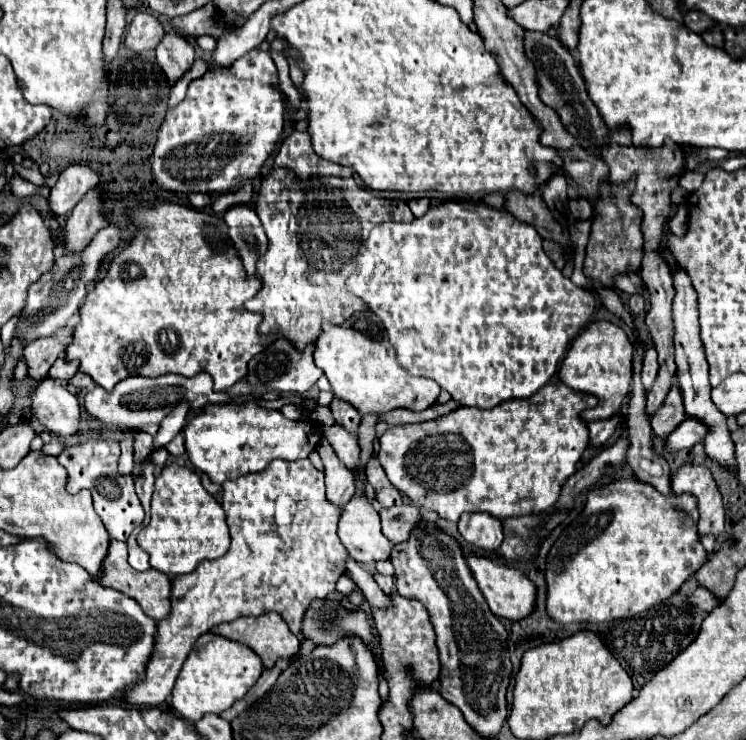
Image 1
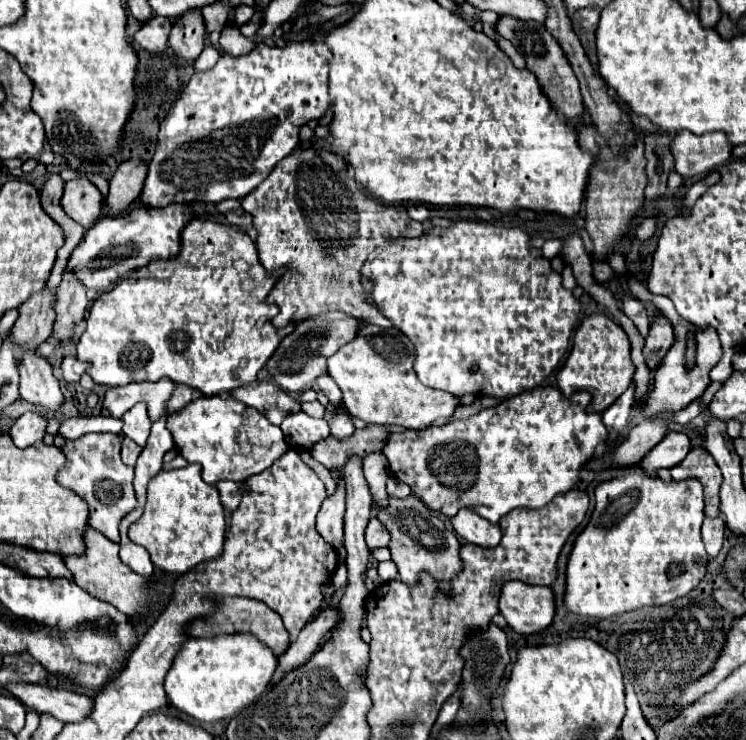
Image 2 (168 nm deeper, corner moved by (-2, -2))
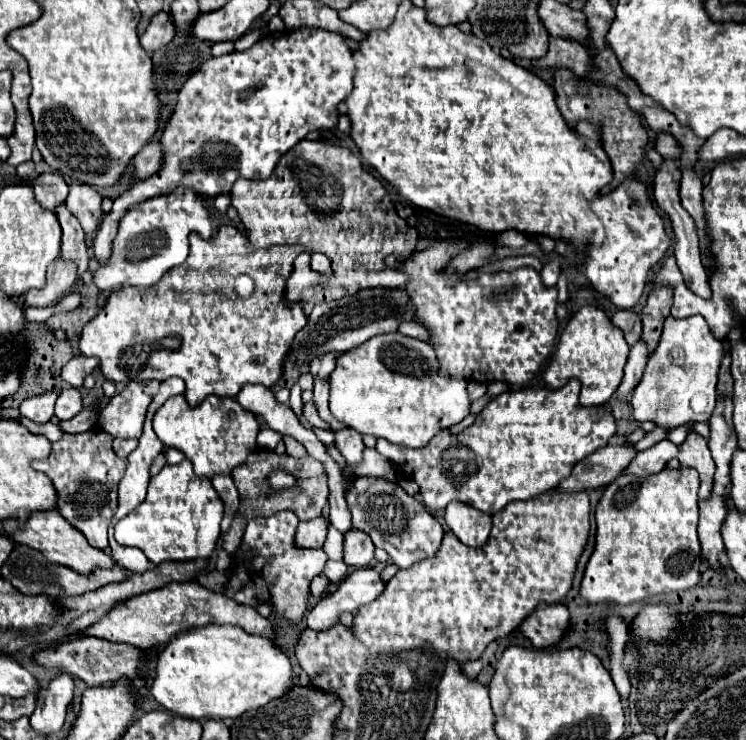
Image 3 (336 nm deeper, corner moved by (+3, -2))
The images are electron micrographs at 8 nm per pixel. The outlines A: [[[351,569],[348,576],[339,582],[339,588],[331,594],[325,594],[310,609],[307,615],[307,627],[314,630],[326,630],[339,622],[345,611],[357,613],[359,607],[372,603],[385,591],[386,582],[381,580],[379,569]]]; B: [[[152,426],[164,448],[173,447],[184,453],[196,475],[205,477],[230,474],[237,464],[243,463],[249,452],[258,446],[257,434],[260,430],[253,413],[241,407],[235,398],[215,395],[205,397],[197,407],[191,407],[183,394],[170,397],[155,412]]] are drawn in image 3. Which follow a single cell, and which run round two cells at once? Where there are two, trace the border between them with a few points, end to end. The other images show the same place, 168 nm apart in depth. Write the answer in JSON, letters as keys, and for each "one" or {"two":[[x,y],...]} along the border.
{"A":"one","B":"one"}

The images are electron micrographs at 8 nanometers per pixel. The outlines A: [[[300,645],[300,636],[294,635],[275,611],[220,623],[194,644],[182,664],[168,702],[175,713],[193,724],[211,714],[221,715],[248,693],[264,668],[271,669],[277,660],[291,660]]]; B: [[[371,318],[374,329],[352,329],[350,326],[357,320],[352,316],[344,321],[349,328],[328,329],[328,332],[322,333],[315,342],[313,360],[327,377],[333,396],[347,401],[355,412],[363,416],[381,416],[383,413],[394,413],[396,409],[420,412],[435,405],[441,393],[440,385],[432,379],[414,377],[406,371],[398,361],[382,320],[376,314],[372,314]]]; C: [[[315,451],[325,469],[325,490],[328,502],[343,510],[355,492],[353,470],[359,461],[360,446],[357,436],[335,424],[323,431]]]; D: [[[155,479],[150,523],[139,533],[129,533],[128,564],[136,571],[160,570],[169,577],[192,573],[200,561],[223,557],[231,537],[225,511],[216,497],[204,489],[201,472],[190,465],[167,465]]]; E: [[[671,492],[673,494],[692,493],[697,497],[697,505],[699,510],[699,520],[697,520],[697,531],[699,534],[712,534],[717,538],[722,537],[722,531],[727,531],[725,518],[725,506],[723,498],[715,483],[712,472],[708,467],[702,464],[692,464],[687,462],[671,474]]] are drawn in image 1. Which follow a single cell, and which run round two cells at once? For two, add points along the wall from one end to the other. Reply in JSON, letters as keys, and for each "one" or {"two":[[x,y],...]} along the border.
{"A":{"two":[[211,632],[246,644],[256,654],[264,667]]},"B":"one","C":{"two":[[325,437],[335,454],[352,470]]},"D":{"two":[[138,535],[136,542],[147,554],[151,567]]},"E":"one"}

